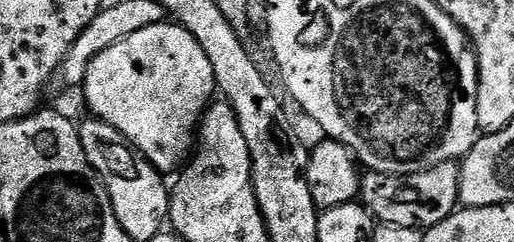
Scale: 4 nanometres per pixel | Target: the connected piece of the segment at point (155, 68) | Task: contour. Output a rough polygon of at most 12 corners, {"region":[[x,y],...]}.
{"region":[[167,20],[105,48],[81,87],[160,172],[188,161],[213,64]]}

